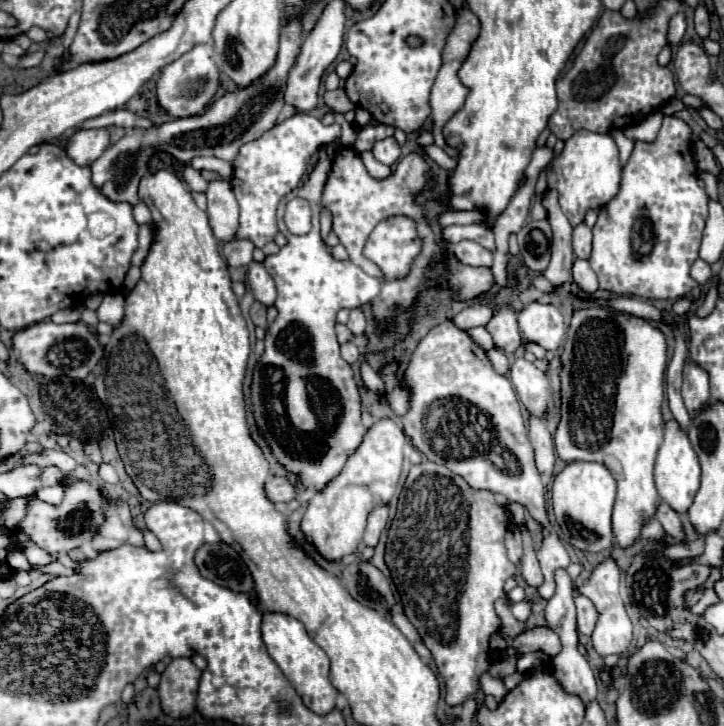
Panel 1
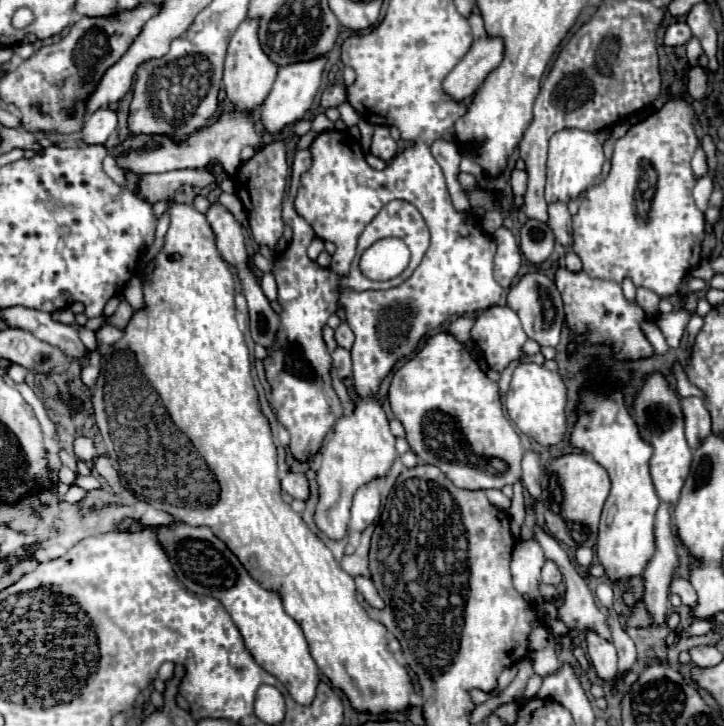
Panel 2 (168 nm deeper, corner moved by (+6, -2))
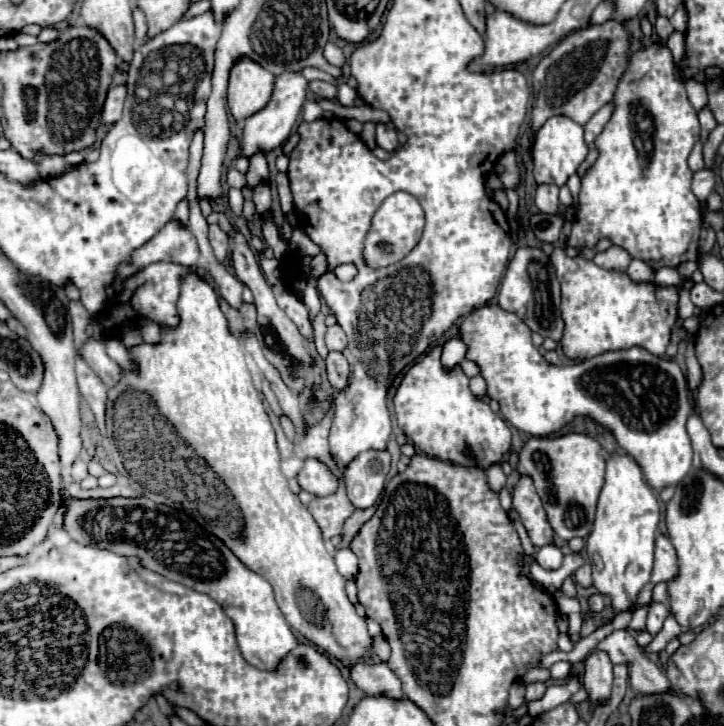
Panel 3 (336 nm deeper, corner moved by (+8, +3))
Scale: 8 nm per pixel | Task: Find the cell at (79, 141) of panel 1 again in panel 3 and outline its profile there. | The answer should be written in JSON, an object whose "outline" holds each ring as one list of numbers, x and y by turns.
{"outline":[[126,85,110,87,104,109,102,109,102,121,104,123,116,123,122,115,122,105,126,99]]}

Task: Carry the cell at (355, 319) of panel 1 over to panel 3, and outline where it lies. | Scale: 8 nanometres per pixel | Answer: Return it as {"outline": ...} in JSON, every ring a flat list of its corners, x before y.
{"outline":[[340,325,328,327,328,331,326,331,326,347,330,351,344,351,346,343,348,341,346,341,346,335,344,335,344,331,342,331]]}

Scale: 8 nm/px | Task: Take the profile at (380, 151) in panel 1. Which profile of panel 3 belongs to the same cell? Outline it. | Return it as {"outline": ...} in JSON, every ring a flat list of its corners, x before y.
{"outline":[[378,123,376,127,376,143,386,151,394,151,398,147,398,133,392,123]]}

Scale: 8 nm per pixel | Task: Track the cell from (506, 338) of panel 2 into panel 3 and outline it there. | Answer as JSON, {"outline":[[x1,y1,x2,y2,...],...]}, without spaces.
{"outline":[[484,305,472,311,460,325,460,337,468,347,466,359,474,361,480,367,480,375,486,381,486,393,490,399,498,399,500,413,518,429,534,437,546,437,558,433,574,417,586,415,608,429,620,449,624,449,642,469,646,483,660,491,668,485,680,483,680,479,692,467,692,445,686,433,686,419,690,415,688,403,688,385,682,369,676,361,666,357,656,357,642,347,630,347,624,351,606,351,592,359,584,359,576,365,550,365,540,351,532,345,528,325,500,309,498,305]]}

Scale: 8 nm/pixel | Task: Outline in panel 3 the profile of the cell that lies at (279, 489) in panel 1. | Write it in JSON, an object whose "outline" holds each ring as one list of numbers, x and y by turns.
{"outline":[[306,459,304,469,298,475,300,487,312,495,332,495,338,489,334,473,318,459]]}

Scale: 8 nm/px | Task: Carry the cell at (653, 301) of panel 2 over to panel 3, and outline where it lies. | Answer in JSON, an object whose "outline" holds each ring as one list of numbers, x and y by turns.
{"outline":[[632,259,626,273,628,273,630,279,636,281,636,283,654,281,654,271,652,271,652,267,648,267,648,263,644,263,642,259]]}

